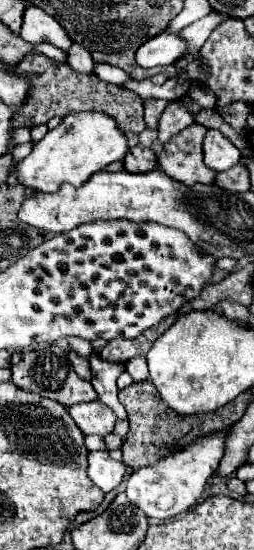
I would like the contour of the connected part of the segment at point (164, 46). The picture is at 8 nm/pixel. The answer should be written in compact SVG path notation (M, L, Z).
M161 32L155 38L147 40L139 50L137 50L137 64L143 68L155 68L155 66L167 66L175 64L185 50L185 42L179 38L179 34L167 34Z

